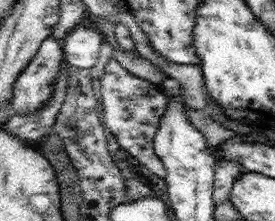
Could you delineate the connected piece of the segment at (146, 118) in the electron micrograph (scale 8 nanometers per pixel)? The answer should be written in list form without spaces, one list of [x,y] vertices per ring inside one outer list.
[[[111,57],[100,80],[98,97],[101,102],[104,126],[117,139],[121,148],[139,160],[152,174],[165,180],[167,172],[163,162],[156,156],[153,144],[161,117],[168,105],[168,98],[163,89],[162,83],[155,84],[131,74],[116,58]]]

